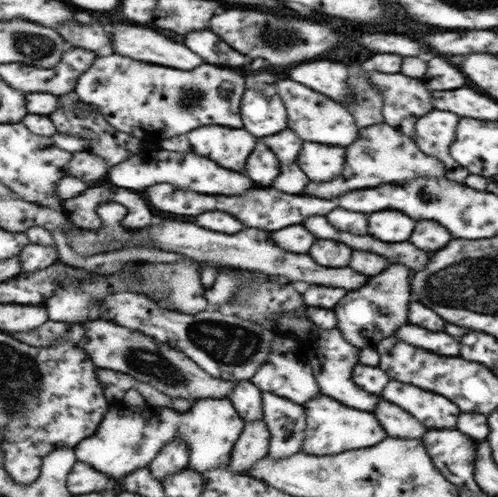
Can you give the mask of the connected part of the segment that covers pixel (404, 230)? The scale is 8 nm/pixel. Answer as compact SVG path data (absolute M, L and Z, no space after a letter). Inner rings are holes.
M382 210L370 216L370 236L382 242L404 242L414 230L414 220L398 210Z

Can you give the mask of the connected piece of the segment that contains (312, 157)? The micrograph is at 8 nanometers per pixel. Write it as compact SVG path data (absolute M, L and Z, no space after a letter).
M306 142L306 150L300 150L298 154L298 166L310 174L312 182L332 180L342 172L344 148Z

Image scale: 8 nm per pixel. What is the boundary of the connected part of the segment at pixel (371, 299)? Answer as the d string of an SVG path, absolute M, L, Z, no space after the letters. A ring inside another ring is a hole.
M390 262L390 266L382 274L372 276L362 290L354 290L350 292L350 296L346 294L340 299L333 311L336 315L336 326L338 330L342 330L342 334L346 334L345 339L350 338L348 342L354 342L354 346L358 346L360 350L364 346L374 348L384 336L392 336L394 330L398 330L402 324L408 322L408 316L406 316L408 302L410 302L408 276L410 276L408 266L400 262ZM364 330L374 330L374 332L364 332Z

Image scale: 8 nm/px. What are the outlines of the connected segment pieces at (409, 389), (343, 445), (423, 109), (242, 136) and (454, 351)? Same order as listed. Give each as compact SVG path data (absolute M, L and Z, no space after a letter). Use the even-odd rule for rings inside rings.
M394 380L390 382L390 386L386 386L386 394L382 394L382 398L410 412L426 428L456 428L456 420L461 413L461 408L458 410L456 404L440 394Z
M320 394L303 405L308 412L308 437L302 452L314 456L340 454L344 451L368 448L382 442L387 432L378 418L368 412L352 410L329 396Z
M370 72L372 84L378 84L384 96L382 116L384 123L396 127L402 134L416 137L416 122L434 110L433 95L418 78L404 74Z
M204 126L202 130L194 130L194 134L180 134L160 142L164 150L194 152L214 158L214 162L222 162L222 166L230 166L230 170L244 170L258 138L244 128Z
M406 324L396 332L396 336L400 340L406 340L414 346L420 346L420 348L436 352L436 354L448 354L448 356L460 354L460 344L452 336L448 336L446 332L430 332L420 326Z

